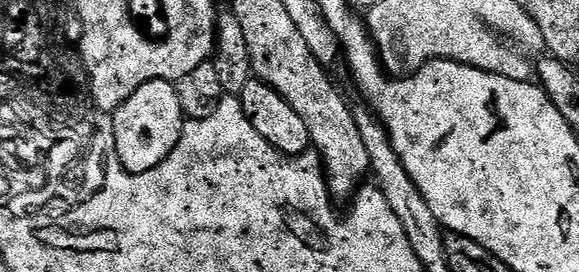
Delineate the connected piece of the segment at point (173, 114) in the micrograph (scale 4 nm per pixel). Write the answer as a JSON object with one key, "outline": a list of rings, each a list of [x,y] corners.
{"outline":[[[166,79],[147,81],[122,101],[119,107],[116,136],[120,136],[120,142],[114,145],[115,155],[125,168],[133,172],[156,168],[171,154],[172,140],[176,140],[176,132],[182,132],[186,123],[186,104],[177,85]]]}

